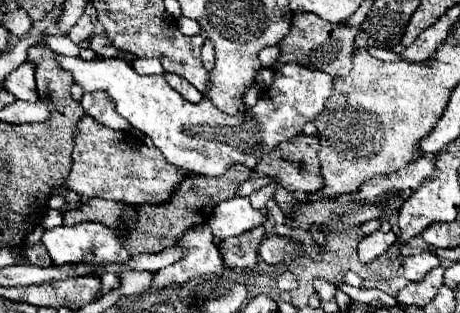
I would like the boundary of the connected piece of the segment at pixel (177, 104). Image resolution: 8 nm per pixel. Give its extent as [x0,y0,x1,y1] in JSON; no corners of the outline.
[56,54,332,176]

